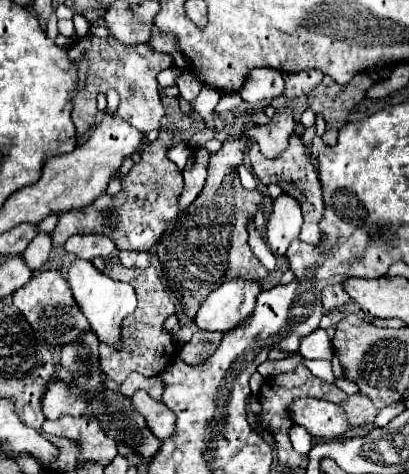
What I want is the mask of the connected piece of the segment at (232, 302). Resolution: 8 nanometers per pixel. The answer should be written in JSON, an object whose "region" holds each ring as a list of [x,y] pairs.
{"region":[[[226,281],[204,299],[198,315],[194,317],[194,323],[202,331],[228,333],[232,325],[240,325],[240,321],[248,317],[248,313],[256,307],[256,299],[262,291],[264,285],[256,281]]]}

